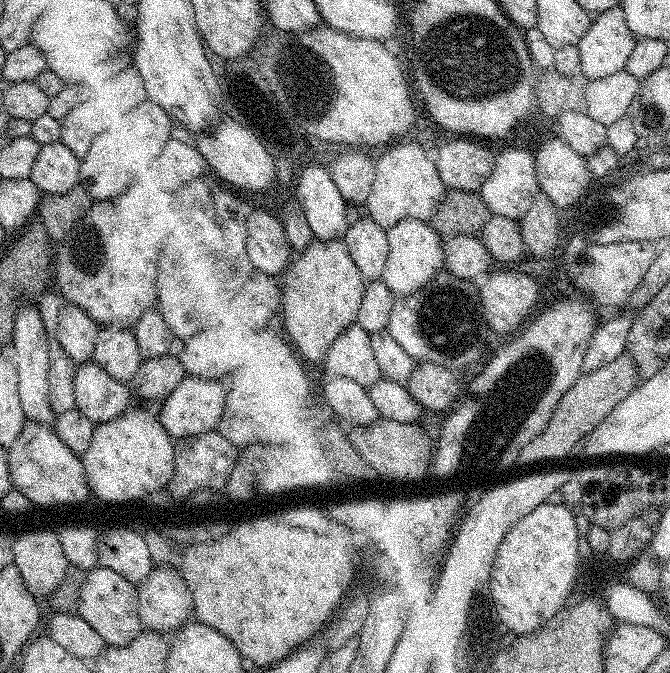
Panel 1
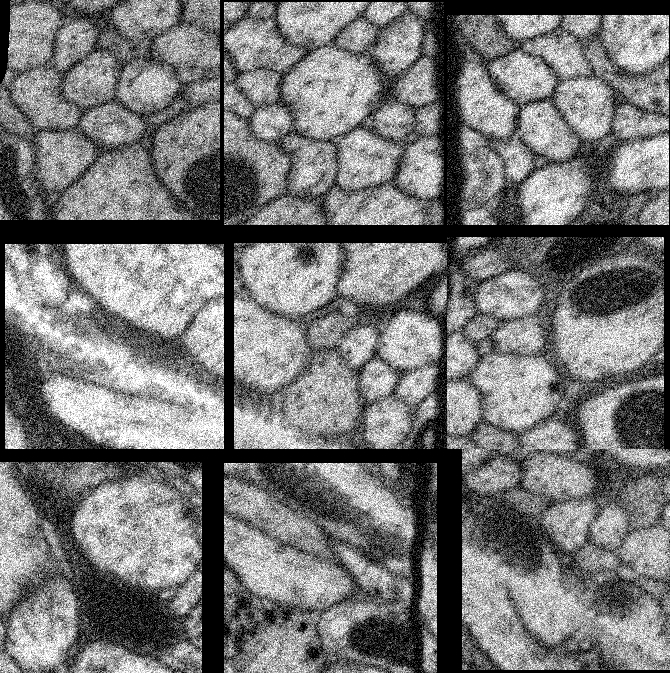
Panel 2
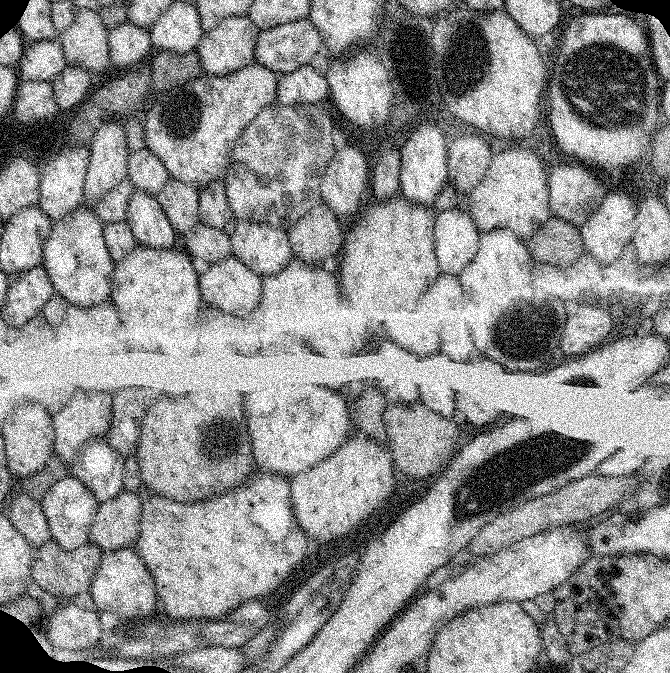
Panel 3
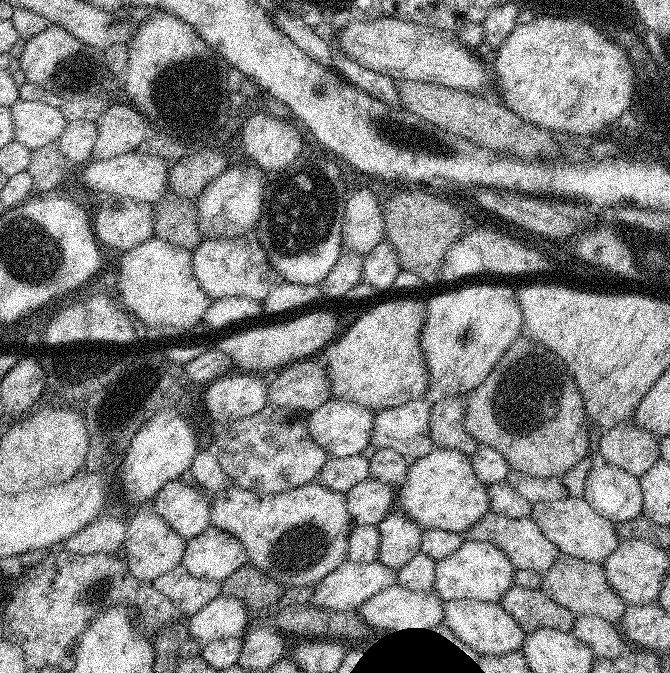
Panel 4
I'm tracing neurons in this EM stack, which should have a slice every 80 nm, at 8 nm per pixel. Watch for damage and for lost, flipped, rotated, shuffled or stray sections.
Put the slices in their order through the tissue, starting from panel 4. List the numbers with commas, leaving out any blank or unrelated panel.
4, 2, 3, 1

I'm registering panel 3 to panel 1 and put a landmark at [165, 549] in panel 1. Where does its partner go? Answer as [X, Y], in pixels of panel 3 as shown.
[137, 489]

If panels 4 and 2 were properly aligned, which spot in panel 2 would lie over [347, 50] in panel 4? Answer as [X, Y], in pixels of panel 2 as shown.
[361, 579]

